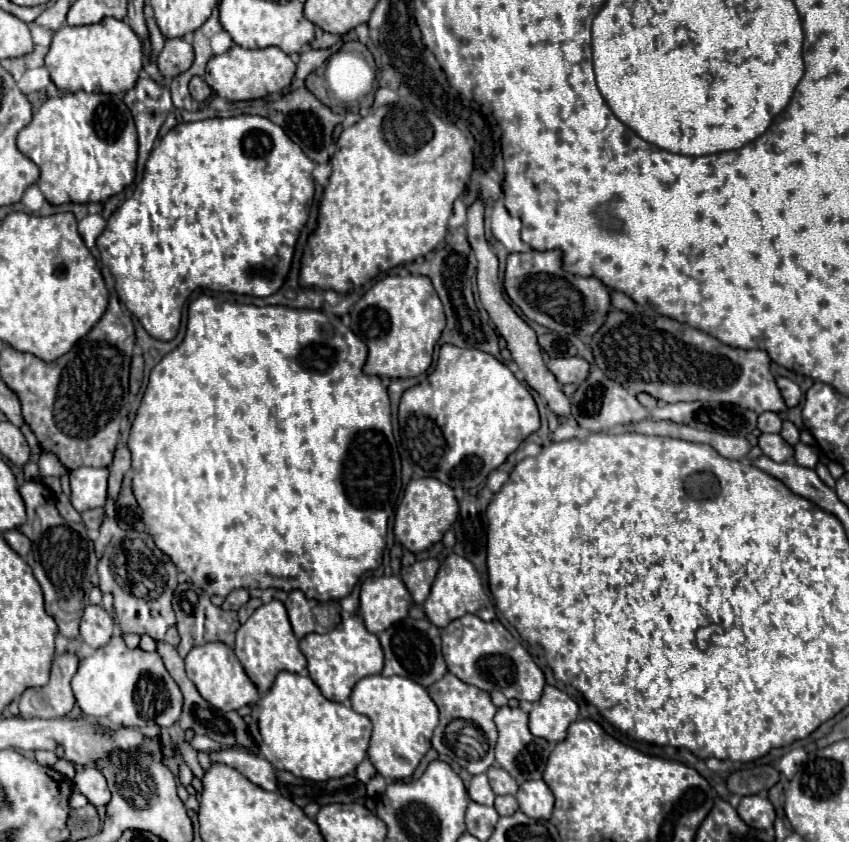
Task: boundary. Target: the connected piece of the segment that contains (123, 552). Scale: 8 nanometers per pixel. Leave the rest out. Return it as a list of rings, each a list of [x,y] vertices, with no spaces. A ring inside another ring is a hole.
[[[106,518],[104,522],[102,522],[102,526],[100,526],[100,536],[98,536],[98,540],[94,542],[94,548],[96,548],[96,554],[100,556],[100,560],[98,560],[98,574],[100,574],[100,588],[102,588],[102,592],[110,592],[112,596],[114,596],[114,612],[116,612],[116,626],[120,628],[120,632],[136,632],[136,634],[148,634],[150,638],[154,638],[154,640],[162,640],[164,638],[164,634],[166,634],[166,630],[170,628],[170,626],[174,626],[176,624],[176,618],[174,618],[174,610],[172,610],[172,592],[174,592],[174,588],[176,588],[176,568],[174,568],[174,564],[172,564],[172,560],[160,550],[160,548],[156,548],[156,544],[154,544],[154,540],[152,540],[152,536],[148,534],[148,532],[132,532],[132,530],[128,530],[128,532],[124,532],[124,530],[120,530],[120,526],[118,524],[118,520],[116,518]]]

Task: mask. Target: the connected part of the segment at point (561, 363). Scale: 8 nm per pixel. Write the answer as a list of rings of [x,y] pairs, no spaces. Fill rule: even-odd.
[[[550,358],[550,362],[546,364],[548,370],[556,376],[556,380],[560,384],[572,384],[572,382],[584,382],[590,370],[590,364],[580,358]]]

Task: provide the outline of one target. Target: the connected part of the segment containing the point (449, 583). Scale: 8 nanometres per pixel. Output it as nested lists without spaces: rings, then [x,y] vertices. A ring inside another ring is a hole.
[[[448,554],[448,558],[442,562],[442,566],[436,574],[430,596],[424,602],[424,612],[426,612],[428,620],[432,620],[432,624],[436,624],[438,628],[444,628],[444,624],[448,624],[448,620],[456,620],[456,616],[464,616],[466,612],[472,612],[472,614],[480,616],[482,620],[492,620],[494,604],[488,602],[488,596],[484,594],[484,588],[482,588],[482,580],[480,580],[476,568],[472,566],[472,562],[468,562],[466,558],[462,558],[458,554]]]

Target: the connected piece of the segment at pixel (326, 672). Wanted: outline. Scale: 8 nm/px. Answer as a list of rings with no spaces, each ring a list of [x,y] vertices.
[[[356,614],[342,620],[334,630],[326,634],[308,634],[300,640],[300,650],[308,660],[310,678],[322,690],[328,700],[346,702],[354,684],[366,676],[380,674],[384,666],[384,654],[378,638],[366,630],[364,620]]]

